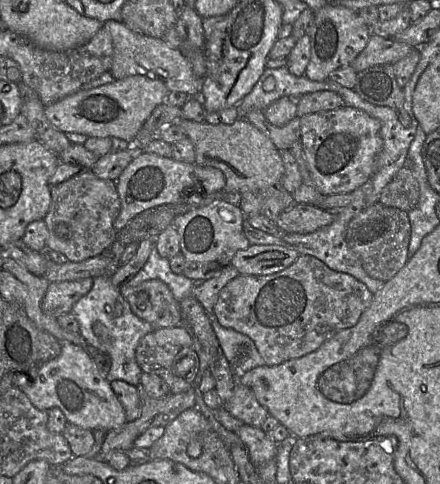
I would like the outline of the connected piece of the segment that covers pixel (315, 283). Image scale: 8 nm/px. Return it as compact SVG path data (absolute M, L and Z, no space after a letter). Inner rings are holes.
M300 255L293 264L277 273L238 275L219 293L213 317L224 328L248 336L265 365L276 366L315 351L339 331L355 326L372 299L373 294L368 287L352 275L334 271L314 256Z

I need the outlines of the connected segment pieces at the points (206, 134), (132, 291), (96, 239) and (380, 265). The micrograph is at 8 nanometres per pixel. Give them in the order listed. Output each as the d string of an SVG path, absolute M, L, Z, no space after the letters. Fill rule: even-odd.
M239 117L232 124L213 125L206 121L195 122L180 118L177 122L195 150L195 163L219 169L225 176L225 192L233 193L234 202L238 204L239 195L246 191L263 191L271 186L281 184L284 165L280 151L268 136L259 131L245 118Z
M148 280L135 287L124 284L119 287L119 291L130 304L132 312L140 319L150 323L154 329L184 324L180 303L175 300L169 287L161 280Z
M83 170L69 180L51 187L51 206L44 218L49 232L49 251L62 253L70 262L82 262L110 249L117 241L114 221L121 208L115 182L99 179L91 170Z
M375 203L356 214L346 230L346 241L360 258L366 273L384 282L394 277L407 263L410 238L408 213L381 203Z

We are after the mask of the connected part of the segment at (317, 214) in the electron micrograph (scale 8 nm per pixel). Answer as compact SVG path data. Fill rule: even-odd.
M294 204L281 213L275 224L286 233L309 234L330 225L334 219L335 211L310 204Z

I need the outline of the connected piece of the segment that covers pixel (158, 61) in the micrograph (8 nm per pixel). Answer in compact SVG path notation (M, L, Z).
M107 20L103 26L112 37L113 59L110 73L115 80L138 74L153 76L160 78L169 91L181 91L189 97L200 97L203 79L193 73L192 65L181 49L170 46L162 38L136 33L120 21Z

